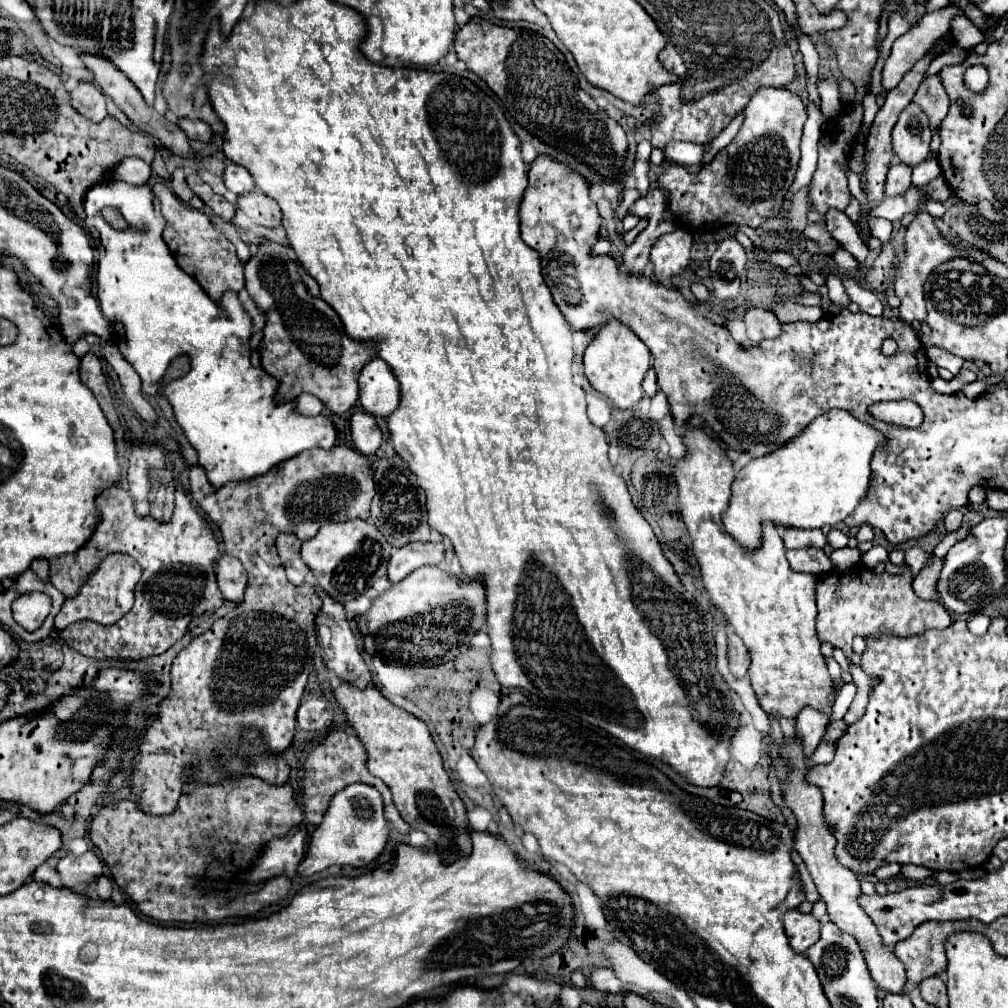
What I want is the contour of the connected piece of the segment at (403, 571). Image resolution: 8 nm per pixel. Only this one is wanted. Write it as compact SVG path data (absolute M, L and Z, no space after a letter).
M408 543L406 547L400 547L400 549L392 551L392 557L390 557L390 563L388 563L388 579L392 583L398 583L408 573L412 573L414 569L418 569L422 565L438 565L442 559L444 559L442 543Z

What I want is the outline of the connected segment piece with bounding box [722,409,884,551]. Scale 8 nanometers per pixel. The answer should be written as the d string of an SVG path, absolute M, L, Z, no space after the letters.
M832 409L820 417L816 417L804 433L796 439L788 441L786 447L764 455L760 459L752 459L744 469L740 469L732 483L730 507L722 515L726 531L740 543L740 547L754 551L762 543L762 521L770 521L782 527L796 529L814 529L814 527L834 527L842 523L860 503L868 489L870 477L870 459L878 445L884 443L884 437L874 427L860 423L856 417L848 415L842 409Z

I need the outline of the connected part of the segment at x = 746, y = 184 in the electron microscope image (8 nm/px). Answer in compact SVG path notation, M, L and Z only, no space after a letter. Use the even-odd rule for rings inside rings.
M760 87L744 109L742 129L710 165L703 167L698 175L688 173L680 165L670 165L664 175L658 177L660 185L670 191L670 211L674 217L680 223L690 223L686 227L706 231L730 223L756 229L770 217L778 215L798 167L804 121L806 107L796 93L784 87ZM734 161L736 187L730 177Z

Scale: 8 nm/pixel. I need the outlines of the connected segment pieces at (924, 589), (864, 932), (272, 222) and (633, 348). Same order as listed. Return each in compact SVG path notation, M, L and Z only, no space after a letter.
M932 557L932 565L928 565L926 569L920 571L920 575L912 581L914 593L922 599L938 599L938 591L936 591L936 581L942 569L942 561Z
M794 739L790 745L782 747L782 755L788 759L788 763L792 767L786 769L788 773L788 781L782 785L784 791L784 801L788 803L788 807L792 809L792 813L798 819L798 829L796 829L796 843L794 849L800 853L806 869L810 871L818 893L822 897L822 901L826 903L826 913L830 917L832 923L836 923L842 931L854 935L854 939L858 941L864 959L868 963L870 975L876 981L876 985L888 993L902 993L902 987L906 983L906 971L904 965L900 963L900 959L894 955L894 951L886 949L878 929L874 927L872 919L868 919L868 915L864 913L864 909L858 905L858 897L860 897L860 881L858 875L848 871L846 867L840 867L840 863L836 863L836 857L832 855L832 849L836 845L834 835L828 831L828 825L824 823L824 815L822 815L822 793L818 787L808 785L804 781L804 775L808 771L806 765L806 757L802 753L802 745L798 739Z
M252 191L252 195L238 197L238 209L242 209L256 225L274 229L282 221L280 207L274 199L262 195L262 191Z
M612 319L598 331L594 341L586 347L584 373L590 385L598 389L602 395L606 395L618 409L630 409L644 397L640 383L644 379L646 369L650 367L650 361L652 357L650 357L648 347L632 333L632 329Z

